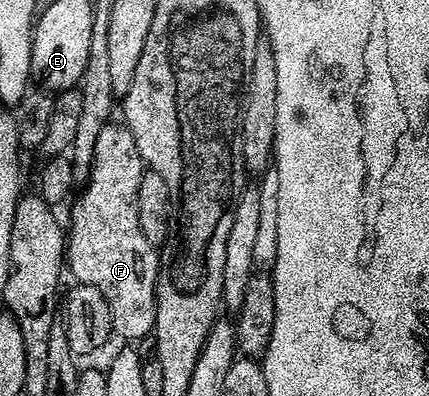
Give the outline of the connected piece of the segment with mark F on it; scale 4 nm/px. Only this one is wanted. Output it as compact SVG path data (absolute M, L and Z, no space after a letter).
M106 124L99 134L93 170L84 185L85 197L74 206L69 224L67 220L67 272L74 276L77 284L95 286L95 290L99 290L99 294L107 298L113 315L113 330L118 337L121 335L125 342L137 342L133 340L148 337L155 326L159 252L154 245L147 242L147 238L143 238L143 230L139 226L139 182L147 165L128 128L117 124Z

